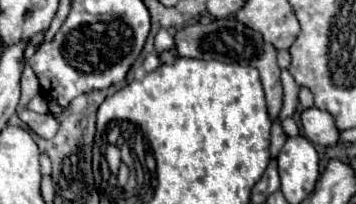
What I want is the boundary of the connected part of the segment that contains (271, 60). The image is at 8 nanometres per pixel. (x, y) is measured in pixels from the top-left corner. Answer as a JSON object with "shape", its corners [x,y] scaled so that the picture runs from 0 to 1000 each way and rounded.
{"shape":[[[626,88],[626,98],[598,98],[598,118],[570,127],[570,118],[537,118],[520,127],[514,147],[497,147],[486,167],[492,225],[480,245],[458,245],[447,265],[458,314],[480,314],[486,294],[520,275],[520,284],[553,284],[553,294],[615,294],[615,304],[666,304],[666,314],[699,314],[728,343],[728,382],[739,402],[744,480],[750,480],[750,539],[761,588],[772,588],[789,549],[795,510],[795,431],[784,392],[784,324],[778,324],[778,245],[761,216],[744,216],[739,186],[699,147],[694,127],[671,118],[660,88]]]}

